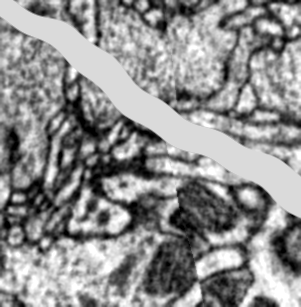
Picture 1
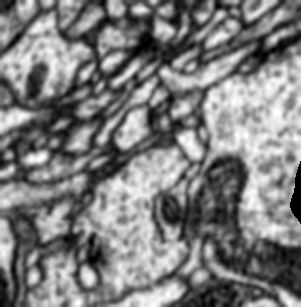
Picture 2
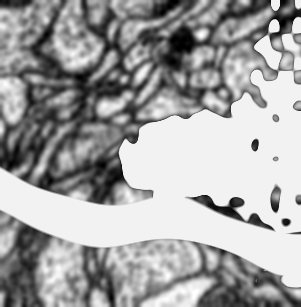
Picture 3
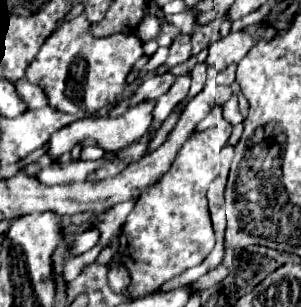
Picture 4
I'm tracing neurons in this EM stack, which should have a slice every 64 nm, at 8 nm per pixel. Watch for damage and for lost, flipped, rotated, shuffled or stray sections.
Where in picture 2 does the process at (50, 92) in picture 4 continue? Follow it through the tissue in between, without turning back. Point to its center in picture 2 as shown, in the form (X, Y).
(42, 67)

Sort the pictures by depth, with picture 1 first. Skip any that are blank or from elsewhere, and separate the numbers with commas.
1, 3, 2, 4

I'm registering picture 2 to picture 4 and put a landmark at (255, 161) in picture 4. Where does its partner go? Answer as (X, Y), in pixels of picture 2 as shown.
(211, 195)

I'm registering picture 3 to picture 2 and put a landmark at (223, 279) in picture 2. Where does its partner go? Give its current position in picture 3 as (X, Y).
(235, 285)

